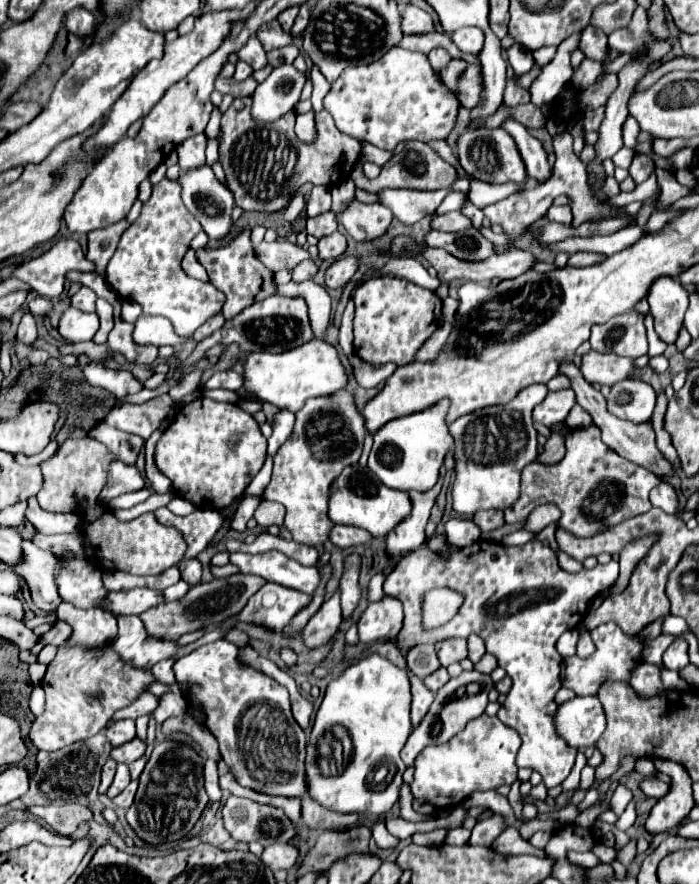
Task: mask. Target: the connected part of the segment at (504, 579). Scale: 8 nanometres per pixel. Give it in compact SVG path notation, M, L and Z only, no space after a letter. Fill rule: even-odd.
M477 541L469 547L459 549L453 557L449 559L437 559L427 545L419 547L417 551L405 555L395 571L387 577L385 581L385 593L399 599L403 603L405 611L405 621L403 629L397 635L399 643L403 647L415 647L419 643L435 643L447 637L469 637L471 633L477 633L485 645L487 653L497 657L497 665L507 671L507 675L513 679L513 687L507 693L505 701L501 703L501 709L497 713L497 719L505 723L507 727L515 729L523 741L519 753L517 753L517 767L527 767L531 771L537 771L543 777L543 783L547 789L561 785L567 775L571 773L577 757L577 749L569 747L561 735L557 735L555 729L555 713L557 713L557 703L555 693L561 689L561 661L563 657L557 653L555 643L557 639L569 631L575 629L577 623L583 623L587 611L589 611L589 601L609 585L613 585L619 577L619 563L611 559L609 563L601 565L597 563L593 569L581 569L579 573L567 573L557 565L555 553L551 547L543 545L541 541L531 541L523 547L503 547L501 543L489 543L489 541ZM435 587L449 587L459 591L465 597L465 603L461 605L461 611L445 625L439 627L437 631L421 631L421 595L425 591L431 591Z

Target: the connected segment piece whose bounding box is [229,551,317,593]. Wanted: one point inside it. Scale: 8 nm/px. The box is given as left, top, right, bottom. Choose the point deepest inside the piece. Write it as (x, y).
(273, 567)

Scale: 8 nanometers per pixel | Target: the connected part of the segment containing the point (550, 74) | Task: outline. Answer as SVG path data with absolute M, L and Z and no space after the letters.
M571 35L557 47L555 59L543 67L543 73L531 85L531 103L541 107L545 103L553 103L553 99L561 93L563 83L567 83L573 75L571 69L571 53L577 49L581 35Z

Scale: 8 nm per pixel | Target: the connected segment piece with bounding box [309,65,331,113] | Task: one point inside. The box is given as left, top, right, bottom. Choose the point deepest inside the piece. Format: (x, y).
(321, 86)

